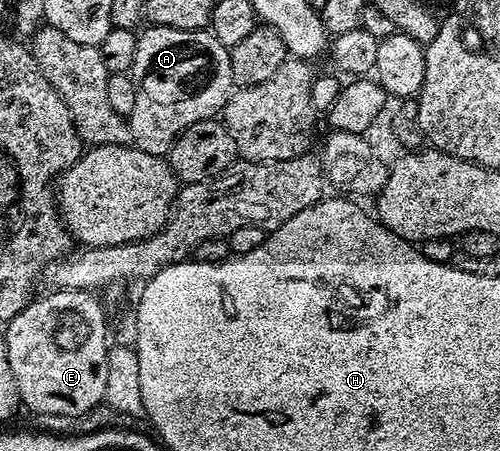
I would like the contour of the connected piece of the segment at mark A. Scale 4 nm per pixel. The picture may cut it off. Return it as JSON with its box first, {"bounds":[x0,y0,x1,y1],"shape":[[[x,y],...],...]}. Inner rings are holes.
{"bounds":[127,25,234,157],"shape":[[[148,25],[137,34],[136,40],[138,53],[134,57],[134,65],[130,72],[132,82],[136,85],[134,113],[127,116],[128,128],[132,134],[131,146],[151,155],[164,157],[184,130],[189,129],[196,122],[215,120],[228,104],[228,97],[234,90],[230,51],[229,48],[223,47],[208,29],[183,31]]]}

